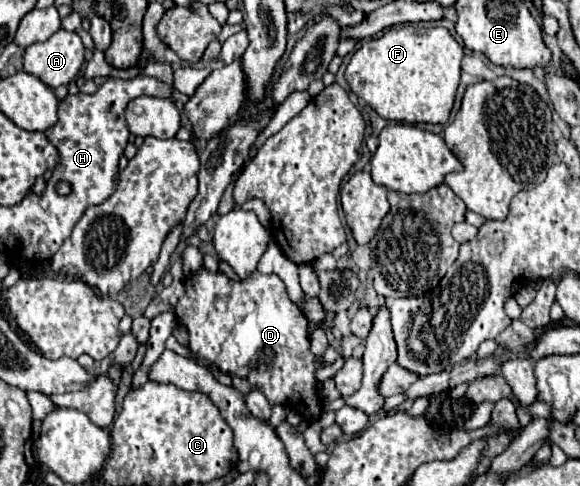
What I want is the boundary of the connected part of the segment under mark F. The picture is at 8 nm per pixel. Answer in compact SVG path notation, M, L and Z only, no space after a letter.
M442 26L436 28L392 28L382 38L364 42L356 54L350 58L346 68L346 80L352 92L374 108L382 118L402 122L402 124L446 124L454 106L456 90L460 84L460 62L464 58L462 46L450 36Z

